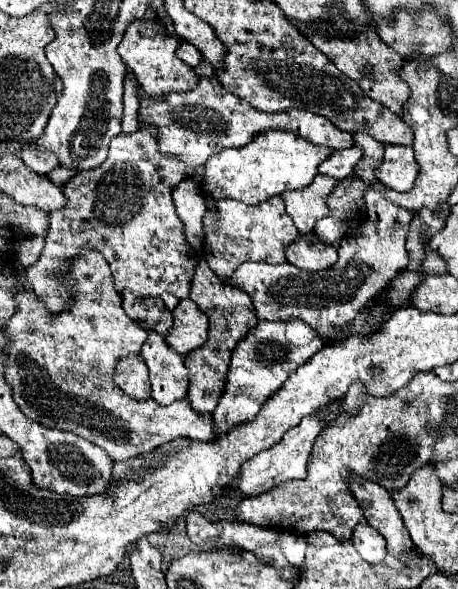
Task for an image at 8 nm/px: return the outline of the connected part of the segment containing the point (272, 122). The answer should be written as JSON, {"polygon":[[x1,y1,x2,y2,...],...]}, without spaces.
{"polygon":[[216,75,200,77,198,85,192,91,162,95,162,99,146,95,138,85,138,101,140,101,138,121,142,125,156,127,158,151,166,157,178,157,178,161,186,165,188,177,192,177,194,169,198,165,204,165,210,155,222,149,244,147,254,139,256,133,262,133,268,129,290,129,300,137,308,139,310,143,326,145,330,149,352,147,352,133,334,127,330,119,322,119,320,115,314,115,312,111,302,111,302,109,262,113,254,109,250,103,246,103,244,99,226,91]]}

